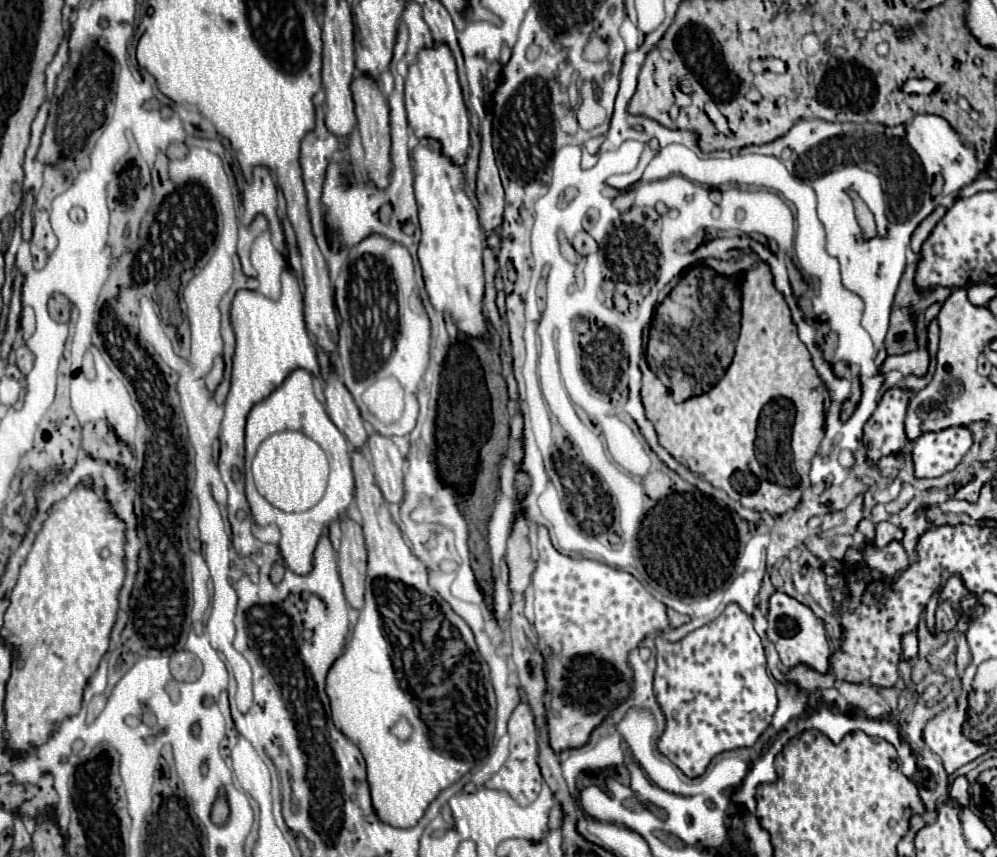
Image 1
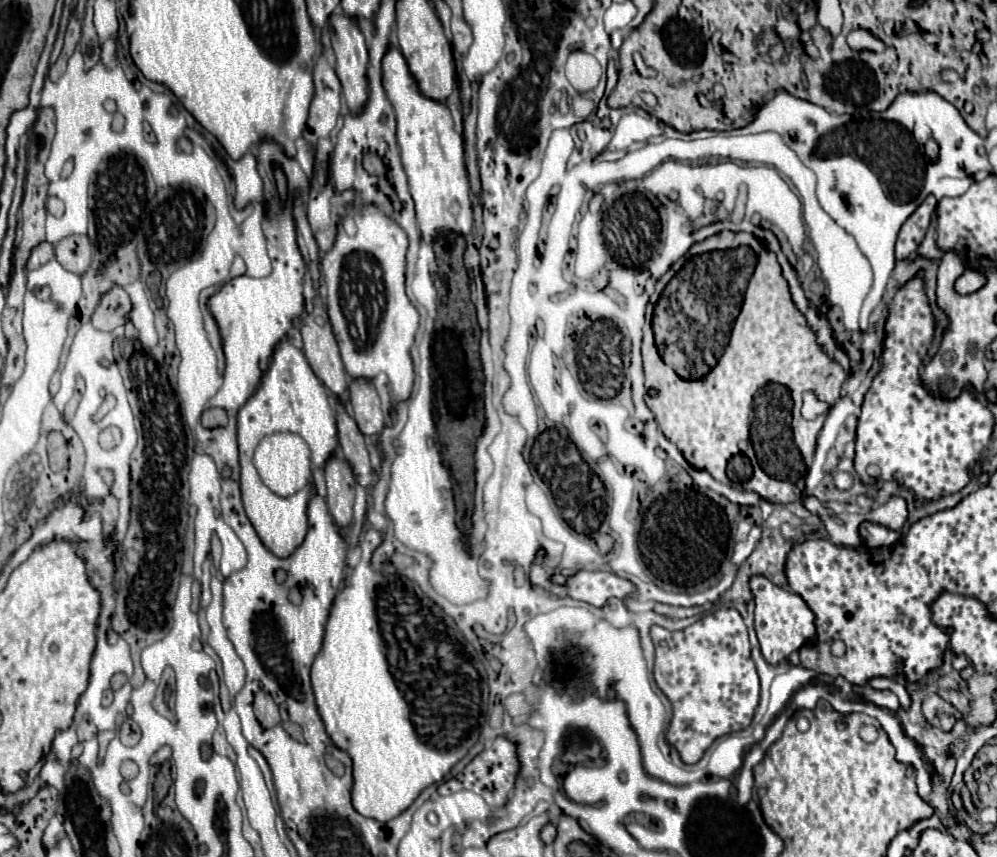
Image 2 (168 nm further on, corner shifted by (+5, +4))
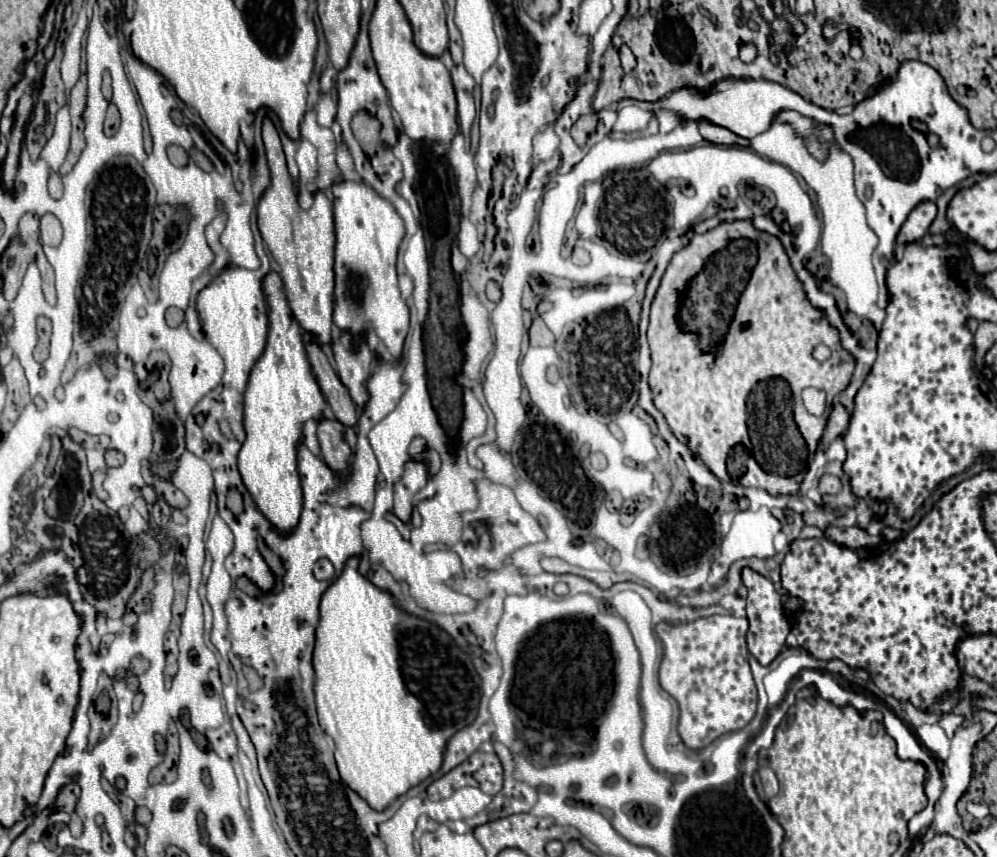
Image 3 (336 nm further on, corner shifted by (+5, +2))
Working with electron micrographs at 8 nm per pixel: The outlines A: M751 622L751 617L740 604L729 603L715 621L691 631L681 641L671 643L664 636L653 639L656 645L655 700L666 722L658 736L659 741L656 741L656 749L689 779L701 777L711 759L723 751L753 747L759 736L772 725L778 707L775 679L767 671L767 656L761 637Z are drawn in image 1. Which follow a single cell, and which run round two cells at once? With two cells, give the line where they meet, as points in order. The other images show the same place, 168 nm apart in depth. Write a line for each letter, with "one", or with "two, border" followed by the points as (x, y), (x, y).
A: one

